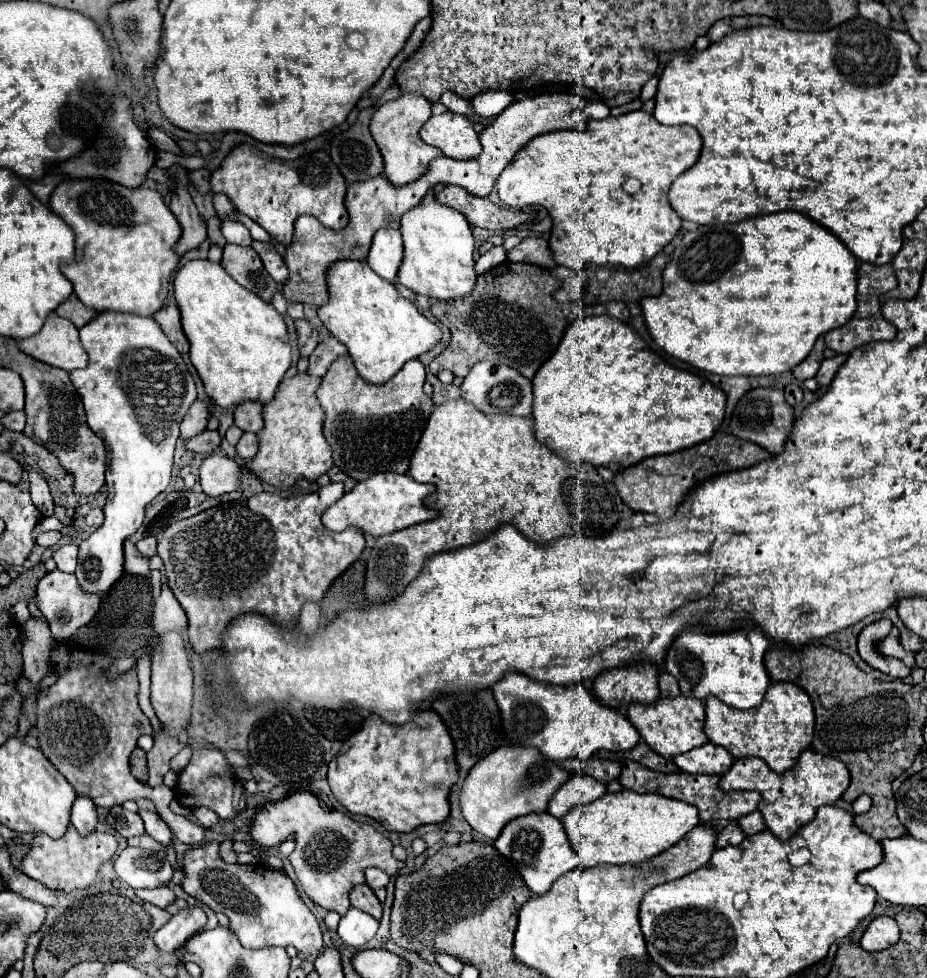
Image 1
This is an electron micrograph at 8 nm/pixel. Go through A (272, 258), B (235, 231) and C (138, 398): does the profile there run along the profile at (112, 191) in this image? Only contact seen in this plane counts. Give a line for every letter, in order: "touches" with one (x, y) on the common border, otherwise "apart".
A: apart
B: apart
C: touches (125, 311)

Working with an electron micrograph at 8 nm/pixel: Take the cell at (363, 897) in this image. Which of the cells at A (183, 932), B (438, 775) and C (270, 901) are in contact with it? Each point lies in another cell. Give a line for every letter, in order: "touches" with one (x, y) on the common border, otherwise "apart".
A: apart
B: apart
C: apart

